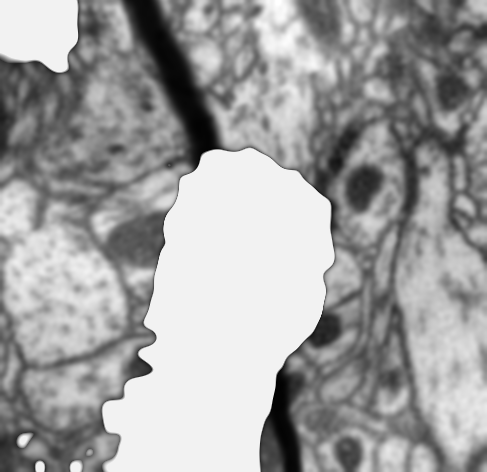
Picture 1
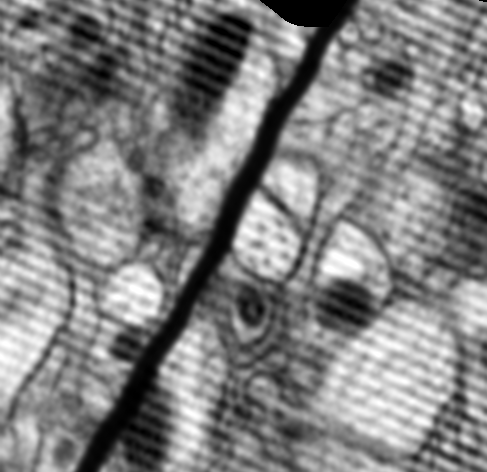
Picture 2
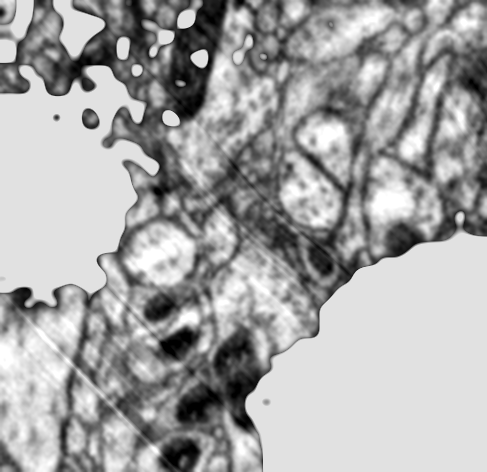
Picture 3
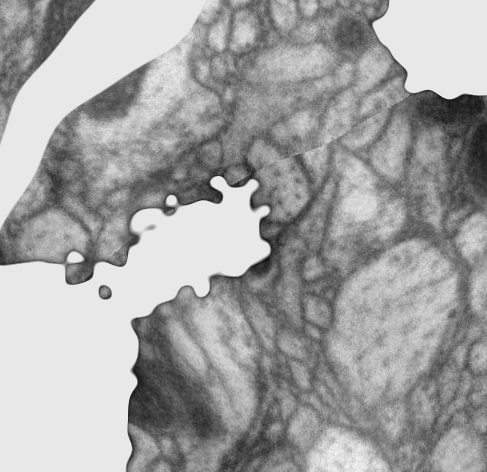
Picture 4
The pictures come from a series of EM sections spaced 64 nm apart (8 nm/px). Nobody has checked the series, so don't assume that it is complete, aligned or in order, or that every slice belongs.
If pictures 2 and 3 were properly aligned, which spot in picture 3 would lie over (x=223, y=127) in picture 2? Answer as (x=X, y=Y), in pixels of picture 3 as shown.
(x=214, y=83)

